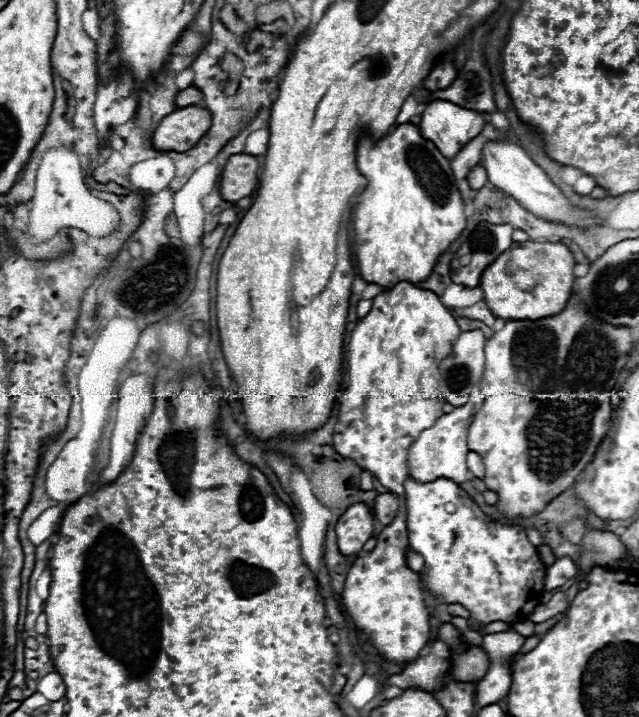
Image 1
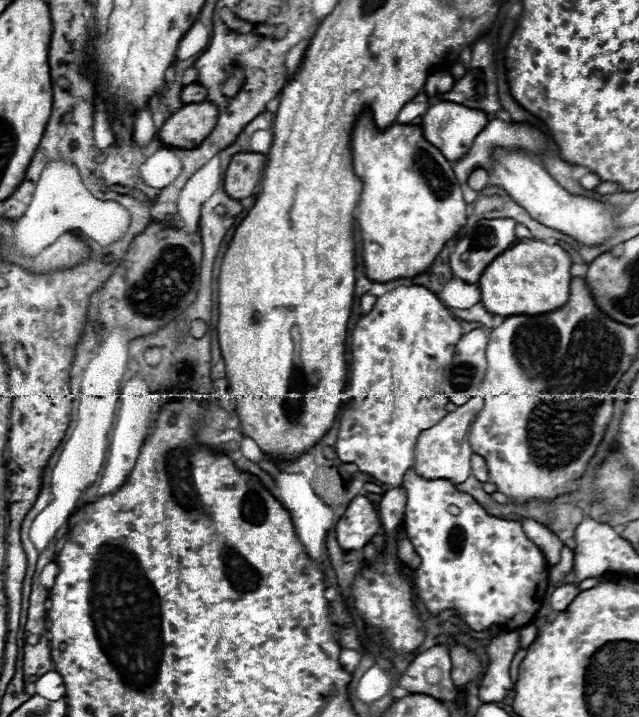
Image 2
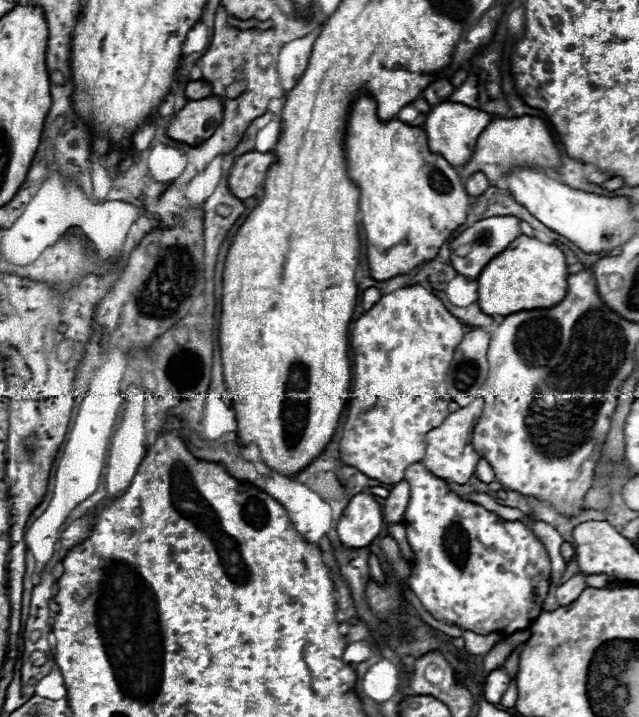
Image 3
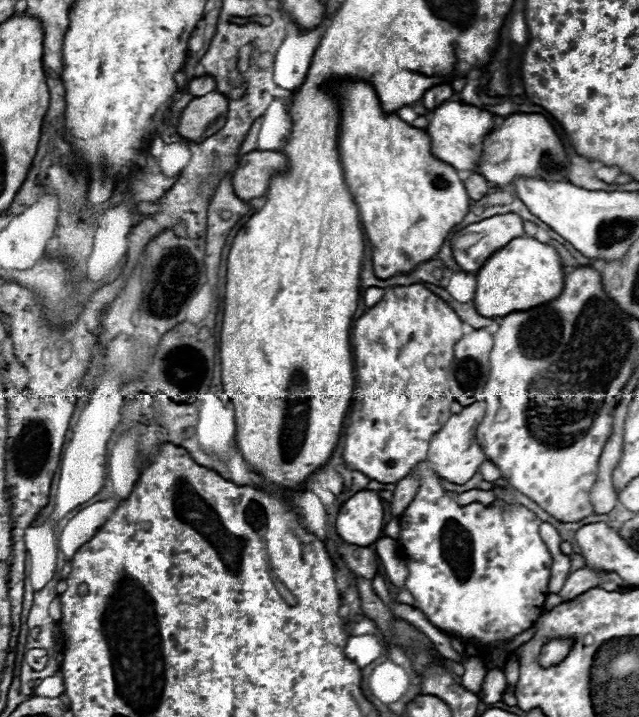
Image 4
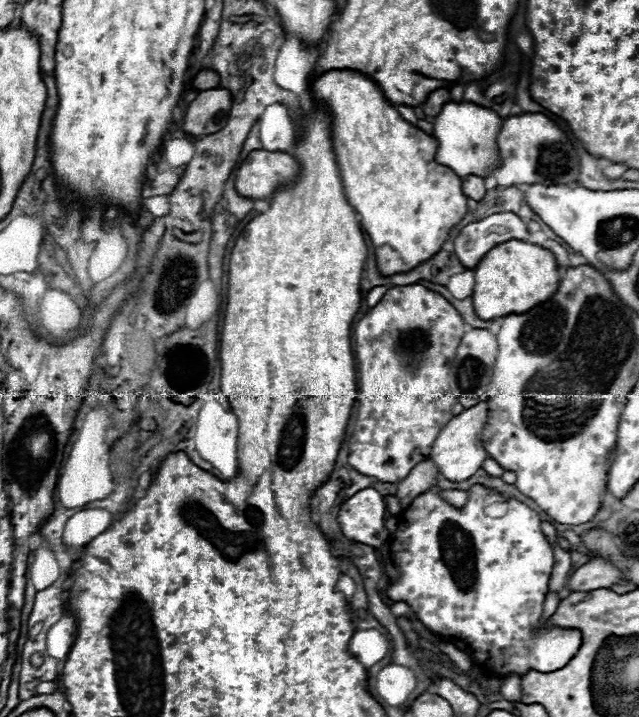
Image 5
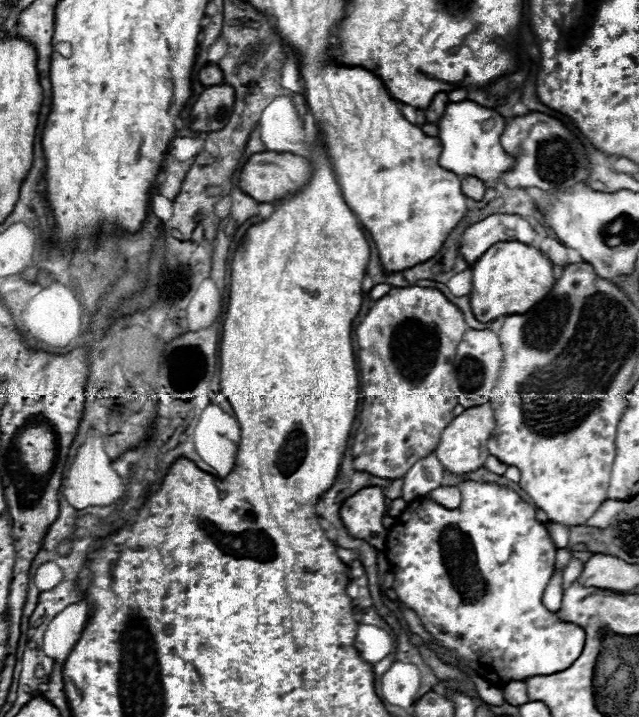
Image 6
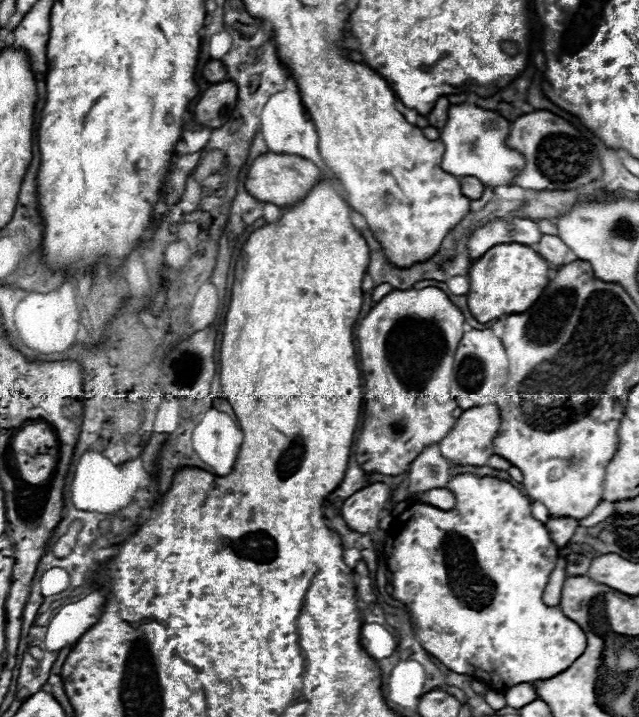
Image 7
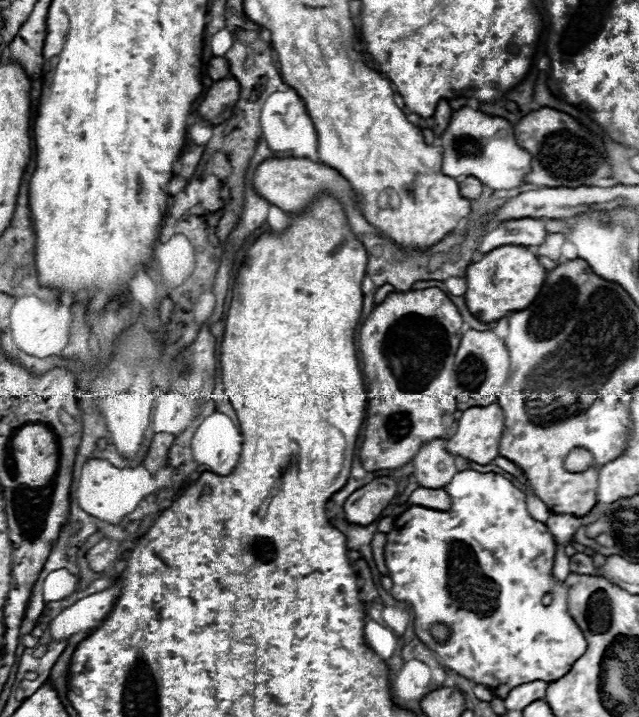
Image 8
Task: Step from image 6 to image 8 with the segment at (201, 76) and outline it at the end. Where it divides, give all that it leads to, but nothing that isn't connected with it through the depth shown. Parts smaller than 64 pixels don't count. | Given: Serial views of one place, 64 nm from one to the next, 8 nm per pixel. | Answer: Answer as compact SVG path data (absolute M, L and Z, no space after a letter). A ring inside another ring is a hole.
M214 56L210 62L208 62L208 76L212 80L222 80L230 74L230 66L228 66L228 60L224 56Z

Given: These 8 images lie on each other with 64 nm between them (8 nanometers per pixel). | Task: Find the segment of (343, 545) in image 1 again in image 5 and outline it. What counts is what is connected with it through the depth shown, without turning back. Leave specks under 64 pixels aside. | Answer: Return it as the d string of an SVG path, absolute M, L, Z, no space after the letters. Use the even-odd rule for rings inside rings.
M364 488L340 506L338 524L346 538L374 548L382 548L388 540L384 514L384 496L374 488Z

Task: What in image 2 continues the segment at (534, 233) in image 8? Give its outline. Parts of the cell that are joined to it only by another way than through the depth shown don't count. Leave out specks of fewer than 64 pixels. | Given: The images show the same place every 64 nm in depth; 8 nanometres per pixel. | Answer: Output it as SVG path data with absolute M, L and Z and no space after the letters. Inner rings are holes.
M492 218L478 220L476 226L456 244L456 250L450 254L450 268L454 278L462 278L468 284L476 284L484 268L502 254L516 240L516 222L512 218Z

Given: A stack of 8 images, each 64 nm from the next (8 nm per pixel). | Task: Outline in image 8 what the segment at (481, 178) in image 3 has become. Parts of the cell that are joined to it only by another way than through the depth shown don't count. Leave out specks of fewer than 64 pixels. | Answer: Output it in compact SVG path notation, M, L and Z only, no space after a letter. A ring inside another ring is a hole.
M466 178L464 182L460 182L460 194L466 198L478 198L482 192L482 182L476 178Z

